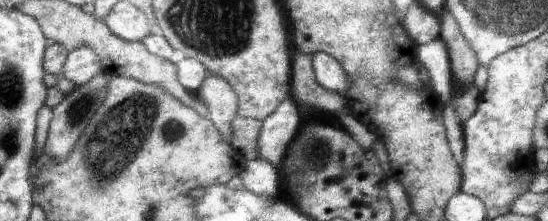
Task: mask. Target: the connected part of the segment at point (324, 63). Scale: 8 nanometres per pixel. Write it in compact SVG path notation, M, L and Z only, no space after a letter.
M316 51L311 54L311 65L315 72L316 80L319 82L319 88L337 92L339 95L346 93L349 87L347 74L342 65L329 54L322 51Z

